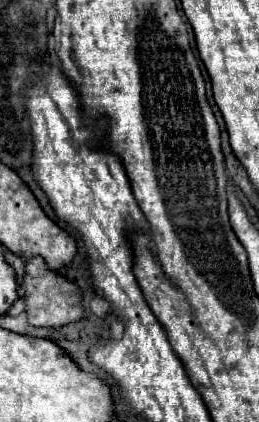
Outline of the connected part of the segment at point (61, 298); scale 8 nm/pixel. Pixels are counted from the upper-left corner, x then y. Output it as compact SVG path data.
M31 258L27 262L27 274L25 274L25 288L23 288L23 298L27 302L27 316L33 326L63 326L77 322L85 318L85 310L81 304L81 292L79 288L69 282L65 276L53 272L47 268L45 260Z

